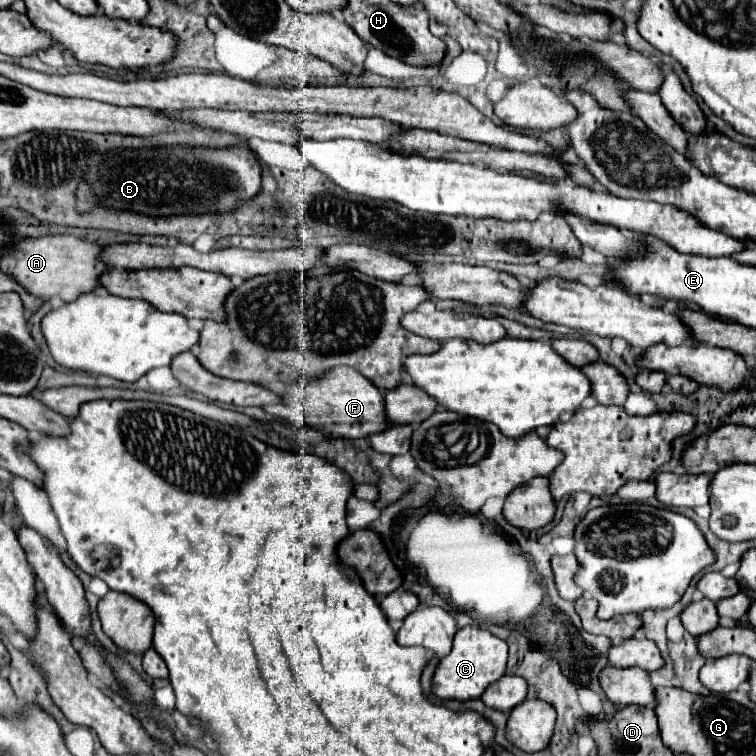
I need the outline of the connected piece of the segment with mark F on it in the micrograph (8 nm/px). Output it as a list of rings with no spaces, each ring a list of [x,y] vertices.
[[[335,367],[323,375],[323,379],[311,381],[307,385],[287,385],[283,387],[285,399],[285,421],[289,423],[307,423],[331,433],[337,433],[345,439],[363,439],[373,433],[381,433],[389,427],[385,415],[385,401],[381,391],[359,371],[351,367]]]

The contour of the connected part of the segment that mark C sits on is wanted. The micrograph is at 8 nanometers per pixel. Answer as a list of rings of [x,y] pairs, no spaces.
[[[463,627],[457,631],[453,649],[447,657],[441,659],[433,675],[433,693],[439,699],[479,699],[483,691],[507,675],[507,643],[485,629]]]

